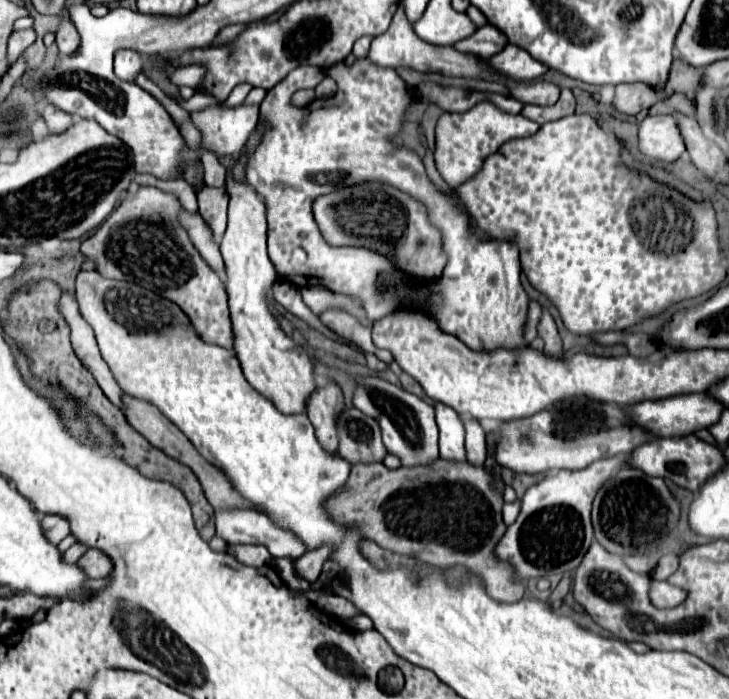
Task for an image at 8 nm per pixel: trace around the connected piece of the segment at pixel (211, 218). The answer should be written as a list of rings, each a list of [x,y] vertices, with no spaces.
[[[204,188],[198,194],[198,206],[202,212],[202,218],[206,224],[210,224],[210,230],[214,232],[216,244],[220,244],[224,230],[226,230],[226,208],[228,208],[228,196],[224,188]]]

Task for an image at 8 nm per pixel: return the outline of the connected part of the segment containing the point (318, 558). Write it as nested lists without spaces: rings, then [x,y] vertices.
[[[322,544],[322,548],[318,550],[312,550],[308,554],[304,554],[302,558],[298,558],[294,562],[294,570],[296,570],[296,576],[304,578],[304,580],[318,580],[318,570],[322,568],[322,564],[328,560],[330,552],[334,552],[334,548],[330,548],[330,544]]]

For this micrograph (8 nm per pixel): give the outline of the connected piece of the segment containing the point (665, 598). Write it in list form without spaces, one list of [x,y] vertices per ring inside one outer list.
[[[654,580],[650,586],[650,602],[656,608],[674,608],[682,604],[684,598],[686,598],[686,592],[682,592],[682,588],[670,586],[668,582]]]

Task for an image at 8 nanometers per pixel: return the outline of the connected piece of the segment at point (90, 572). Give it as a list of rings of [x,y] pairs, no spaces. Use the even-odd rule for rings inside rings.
[[[90,548],[80,560],[78,560],[78,566],[86,572],[88,578],[106,578],[110,572],[112,572],[112,562],[110,558],[100,552],[100,550],[94,550]]]

